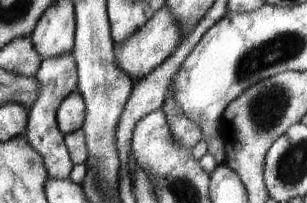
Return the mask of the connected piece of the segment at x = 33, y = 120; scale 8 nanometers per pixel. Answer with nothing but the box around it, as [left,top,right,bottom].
[24,52,77,179]

